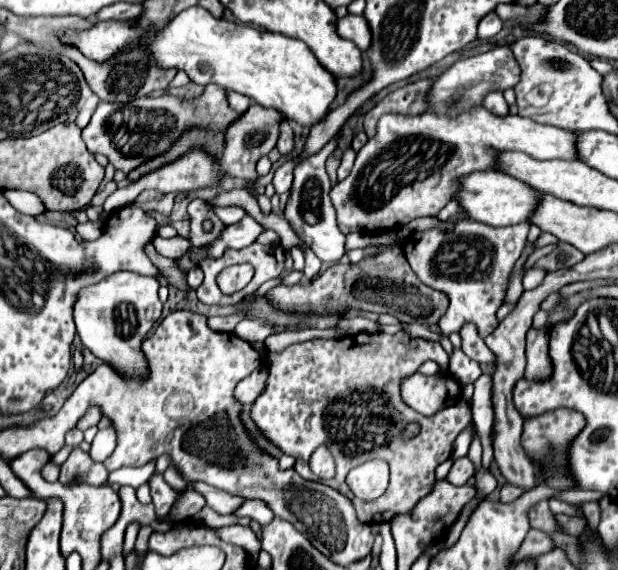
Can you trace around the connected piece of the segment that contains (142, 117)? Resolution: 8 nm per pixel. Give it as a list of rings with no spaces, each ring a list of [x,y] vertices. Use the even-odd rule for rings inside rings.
[[[208,85],[206,91],[202,93],[202,97],[194,99],[194,101],[184,101],[184,99],[178,99],[178,97],[172,97],[172,95],[160,95],[160,97],[140,97],[140,99],[134,99],[134,101],[128,101],[124,105],[120,103],[98,103],[90,123],[82,129],[82,139],[84,143],[88,145],[88,151],[90,153],[102,153],[108,157],[108,161],[114,165],[116,171],[132,171],[134,167],[138,167],[142,161],[150,159],[150,157],[156,157],[160,153],[164,153],[170,143],[188,127],[194,127],[194,125],[200,125],[200,123],[208,123],[208,125],[214,125],[216,129],[226,129],[226,125],[236,119],[238,113],[232,111],[228,107],[228,101],[226,101],[226,93],[222,87],[218,85]]]

